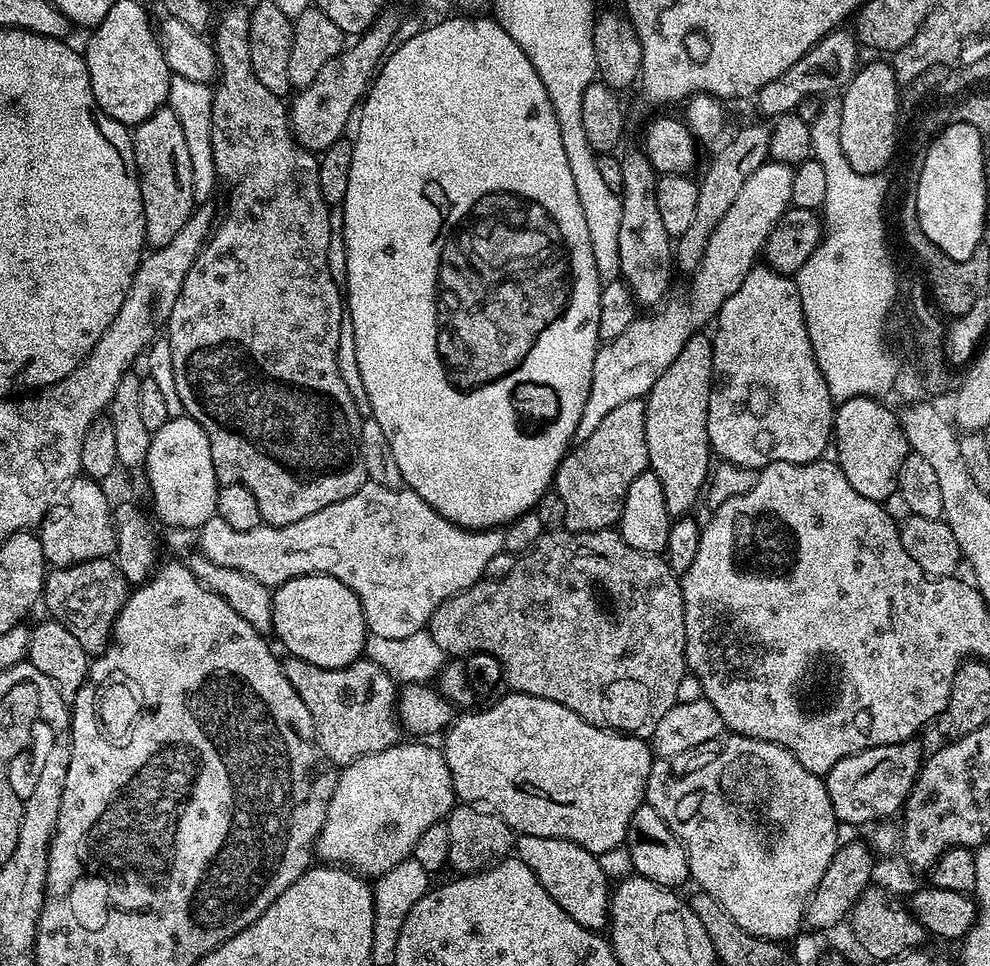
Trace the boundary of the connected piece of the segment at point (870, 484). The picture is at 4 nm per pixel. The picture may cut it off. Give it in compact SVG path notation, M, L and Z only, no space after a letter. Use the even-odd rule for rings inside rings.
M859 396L839 401L834 412L832 431L834 433L835 463L839 464L846 482L862 494L862 498L887 501L887 496L897 491L902 462L909 454L908 439L900 425L900 417L879 399Z

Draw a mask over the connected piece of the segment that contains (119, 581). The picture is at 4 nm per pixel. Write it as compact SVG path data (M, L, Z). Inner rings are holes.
M105 558L72 564L69 568L52 568L44 577L42 604L48 607L47 615L51 619L74 634L82 650L99 654L107 648L112 628L129 595L130 585L118 570L115 559Z

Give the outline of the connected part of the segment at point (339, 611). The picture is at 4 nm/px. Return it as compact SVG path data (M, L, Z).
M299 576L279 585L272 594L272 632L284 643L288 656L297 656L323 668L353 664L365 651L366 625L360 600L332 576Z

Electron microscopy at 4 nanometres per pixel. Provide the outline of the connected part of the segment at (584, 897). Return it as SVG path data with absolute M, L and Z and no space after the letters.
M521 835L515 837L514 852L522 863L534 870L538 882L542 882L542 890L546 890L546 894L550 894L550 898L554 898L578 926L593 930L609 927L610 881L606 874L602 874L597 853L587 852L569 840Z

